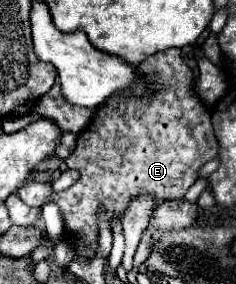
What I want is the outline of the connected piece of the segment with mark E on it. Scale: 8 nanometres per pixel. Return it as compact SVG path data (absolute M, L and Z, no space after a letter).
M167 49L151 55L143 65L139 67L147 75L147 79L153 83L155 95L145 101L123 101L119 97L111 97L103 107L95 111L95 117L91 125L77 135L77 145L73 153L67 157L67 167L77 169L81 173L79 181L71 185L67 191L55 193L49 185L41 185L37 181L25 183L17 195L31 207L41 207L45 201L55 201L63 213L67 233L73 235L77 241L87 243L89 247L97 247L97 209L103 207L107 213L107 219L123 217L123 209L127 207L127 201L135 193L155 193L157 203L165 199L183 197L187 189L199 179L199 169L217 155L219 143L213 135L211 127L211 113L205 109L201 99L193 91L193 69L185 63L181 49Z

